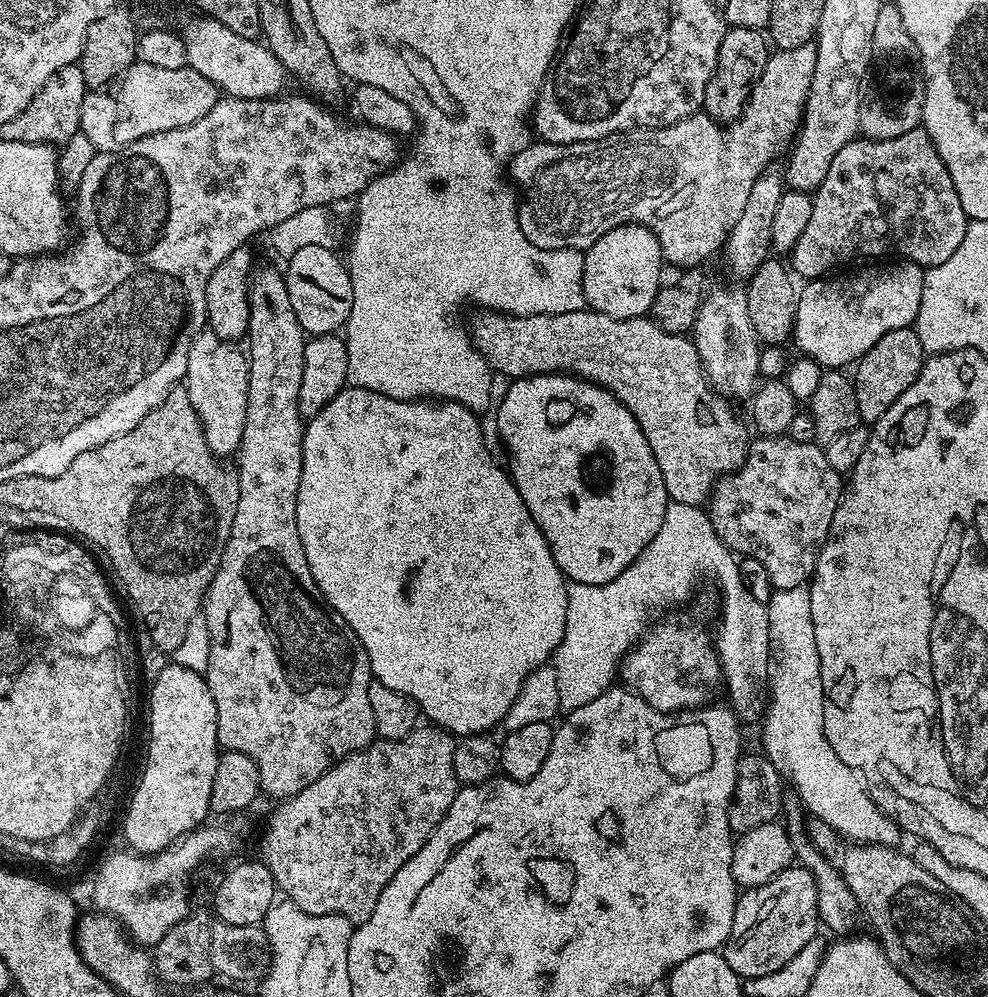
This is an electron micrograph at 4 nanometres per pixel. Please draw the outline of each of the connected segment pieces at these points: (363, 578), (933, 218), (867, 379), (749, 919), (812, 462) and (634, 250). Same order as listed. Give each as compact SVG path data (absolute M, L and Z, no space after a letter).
M345 386L334 399L327 404L318 415L311 417L307 421L304 430L304 445L302 446L302 482L298 486L296 495L296 521L298 522L298 538L302 538L302 550L306 550L306 562L310 566L310 574L314 574L314 582L318 590L324 596L325 602L354 630L358 642L366 650L370 658L370 666L375 680L382 682L382 686L390 686L390 690L398 690L398 694L406 694L420 708L425 717L429 716L431 723L435 727L444 729L445 732L453 737L461 738L466 736L487 733L488 728L499 725L514 706L514 698L518 698L518 690L522 690L522 682L526 682L528 673L533 672L535 668L545 667L556 655L556 648L562 642L562 634L566 630L566 602L568 601L568 585L564 572L554 562L554 554L542 534L538 530L538 522L526 510L526 502L522 502L522 494L518 494L516 484L512 481L511 475L502 467L498 461L492 457L492 452L488 449L488 444L484 441L484 432L480 429L477 413L472 412L466 406L456 404L452 400L441 400L439 402L429 402L426 400L395 400L386 398L386 394L378 394L374 390L366 390L355 386Z
M916 127L889 140L857 138L834 154L830 171L812 196L810 222L806 222L802 238L798 238L791 250L790 268L797 277L824 278L831 273L828 272L831 268L855 256L888 256L897 252L904 256L900 258L927 270L946 262L946 258L958 250L962 238L966 238L969 223L966 210L962 210L962 202L958 202L954 181L923 127Z
M915 327L890 330L890 334L882 334L882 338L866 350L866 354L854 365L858 414L865 425L875 424L882 414L886 414L886 410L890 410L890 406L894 406L894 402L898 402L898 394L902 394L902 390L918 378L925 359L926 353L922 342L918 342Z
M793 866L782 870L770 882L739 893L734 910L734 926L730 926L728 942L722 954L730 966L744 980L774 974L806 946L817 939L816 928L821 927L818 898L810 870Z
M785 434L753 439L748 445L748 459L736 471L721 476L710 497L710 515L718 538L737 557L758 558L766 566L766 574L770 574L773 589L799 588L811 581L842 495L841 473L826 462L823 447L811 439L791 440L790 437Z
M623 224L598 238L594 246L584 252L584 303L593 312L601 312L610 318L634 318L651 313L654 298L662 287L660 275L666 269L666 261L660 243L649 228L641 224Z

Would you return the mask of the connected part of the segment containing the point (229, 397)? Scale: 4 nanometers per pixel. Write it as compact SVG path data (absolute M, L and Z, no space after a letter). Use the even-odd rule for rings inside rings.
M210 330L199 332L190 346L190 358L188 359L188 374L186 387L190 394L190 402L200 419L200 425L206 438L206 446L215 456L228 458L240 447L242 438L242 426L246 422L246 390L248 389L248 357L243 351L236 349L235 343L218 338Z

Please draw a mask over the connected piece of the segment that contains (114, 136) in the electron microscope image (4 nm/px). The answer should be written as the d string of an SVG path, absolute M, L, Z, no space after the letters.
M137 62L130 65L117 80L112 81L106 90L92 90L85 95L82 102L80 131L84 132L96 150L112 152L116 148L125 148L127 144L143 136L190 126L198 122L198 118L210 114L216 99L218 99L216 84L210 82L210 78L204 78L202 74L198 74L198 70L190 67L165 70L158 66L146 66Z

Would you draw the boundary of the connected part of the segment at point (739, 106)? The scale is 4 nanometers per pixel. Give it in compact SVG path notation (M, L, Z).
M729 27L720 43L716 69L706 86L703 111L724 126L737 120L748 105L752 88L759 80L769 55L770 44L761 29Z

